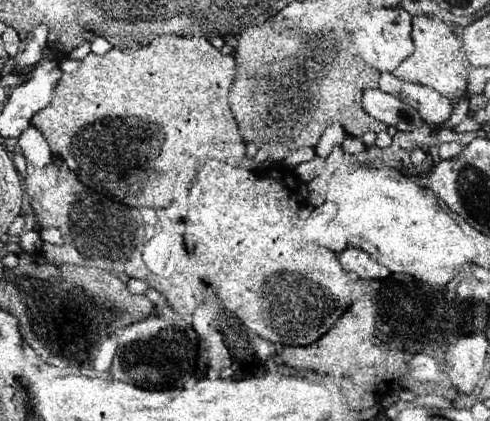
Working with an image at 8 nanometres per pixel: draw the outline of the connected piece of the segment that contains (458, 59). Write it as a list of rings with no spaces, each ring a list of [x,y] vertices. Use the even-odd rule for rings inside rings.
[[[416,16],[412,18],[412,42],[414,42],[414,54],[402,60],[402,64],[394,70],[394,74],[400,80],[430,86],[450,100],[461,98],[468,83],[466,54],[462,50],[462,40],[456,36],[454,28],[430,16]]]

